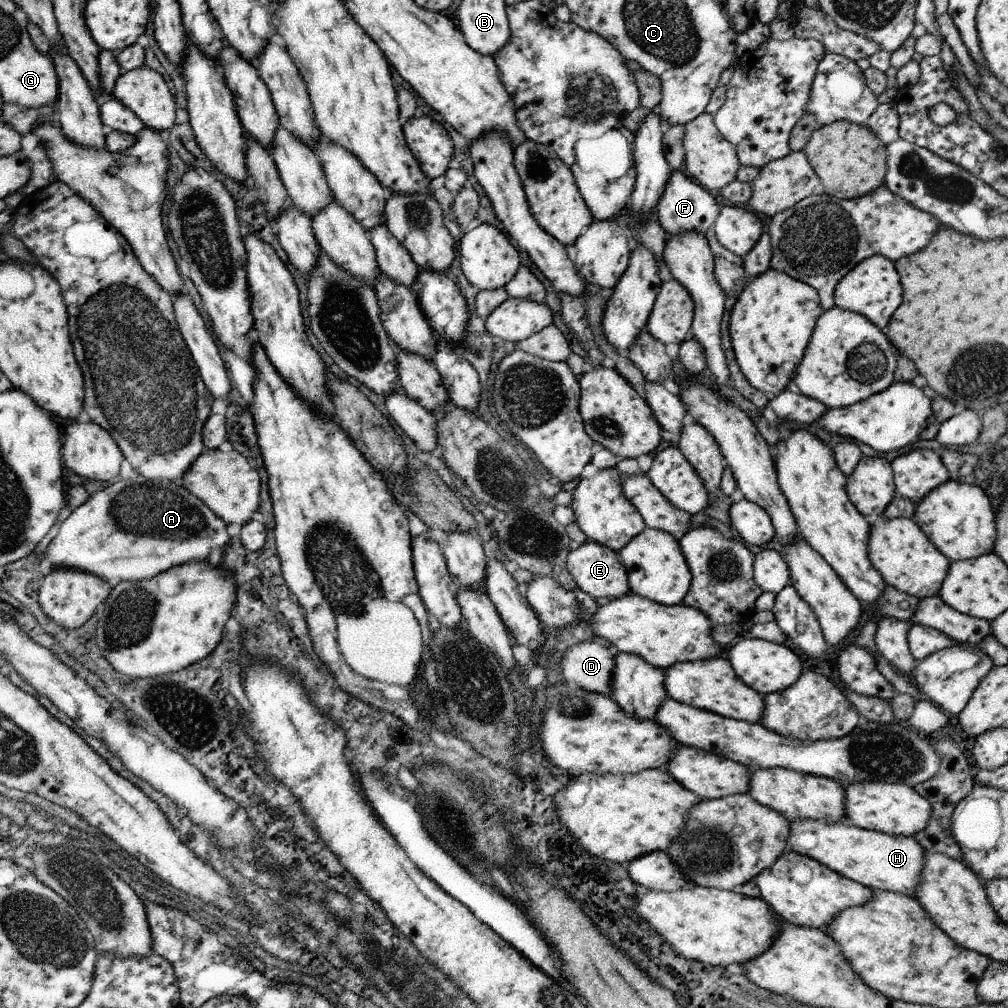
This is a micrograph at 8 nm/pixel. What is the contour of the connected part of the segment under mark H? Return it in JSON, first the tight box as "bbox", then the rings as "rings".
{"bbox":[787,819,926,897],"rings":[[[812,819],[792,821],[789,833],[787,843],[792,851],[816,859],[825,867],[850,880],[876,891],[890,891],[909,897],[914,897],[916,894],[917,886],[921,881],[921,872],[924,868],[926,850],[915,837],[887,835],[881,832],[869,831],[862,827],[845,825],[843,821],[829,823],[828,821]]]}

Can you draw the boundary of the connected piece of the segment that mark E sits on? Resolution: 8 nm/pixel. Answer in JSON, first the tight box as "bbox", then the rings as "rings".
{"bbox":[567,540,630,600],"rings":[[[588,540],[577,549],[572,549],[567,556],[567,567],[577,586],[593,599],[611,600],[630,592],[628,575],[619,554],[600,543]]]}

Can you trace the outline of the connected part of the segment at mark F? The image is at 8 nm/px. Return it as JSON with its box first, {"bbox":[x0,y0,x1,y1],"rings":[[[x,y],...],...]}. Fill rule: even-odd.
{"bbox":[654,169,720,236],"rings":[[[676,169],[670,173],[663,195],[660,196],[654,210],[654,215],[669,236],[688,231],[698,231],[705,234],[718,218],[720,209],[720,204],[710,190],[701,187],[690,176]]]}

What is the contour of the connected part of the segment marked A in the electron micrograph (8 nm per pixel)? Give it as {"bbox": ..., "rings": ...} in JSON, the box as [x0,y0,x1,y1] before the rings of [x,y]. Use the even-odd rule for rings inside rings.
{"bbox":[43,475,227,586],"rings":[[[139,475],[133,479],[124,480],[118,478],[114,482],[110,482],[104,488],[96,491],[92,496],[84,503],[81,504],[76,510],[73,510],[70,516],[65,520],[60,528],[58,535],[51,540],[47,546],[43,556],[43,566],[45,570],[57,569],[58,567],[70,567],[73,569],[78,569],[79,571],[84,571],[87,573],[92,573],[93,575],[98,575],[108,584],[116,586],[124,581],[139,581],[142,579],[151,579],[153,576],[159,575],[161,572],[167,571],[169,568],[178,567],[184,563],[190,563],[195,560],[207,560],[212,548],[223,548],[227,546],[226,544],[226,521],[223,517],[216,516],[215,512],[212,512],[211,508],[208,508],[207,504],[204,504],[203,500],[200,500],[195,493],[191,493],[184,484],[181,483],[182,480],[171,481],[166,479],[146,479],[142,475]]]}

